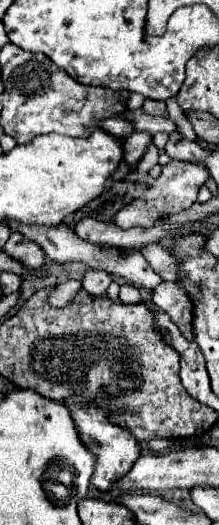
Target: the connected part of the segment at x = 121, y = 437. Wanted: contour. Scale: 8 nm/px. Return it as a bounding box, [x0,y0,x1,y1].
[65,398,139,490]

